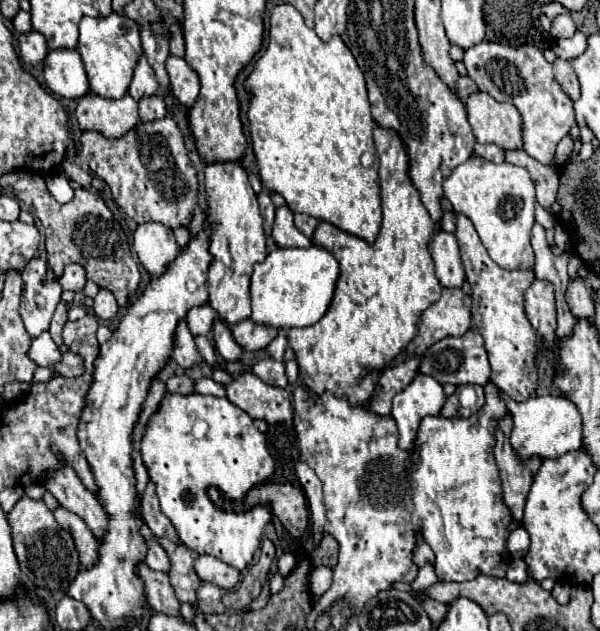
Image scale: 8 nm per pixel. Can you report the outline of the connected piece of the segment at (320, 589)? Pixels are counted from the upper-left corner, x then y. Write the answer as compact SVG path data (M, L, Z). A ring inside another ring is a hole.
M321 566L321 568L313 568L309 572L309 590L315 594L315 596L321 596L329 590L331 586L331 576L333 576L333 570L329 566Z

